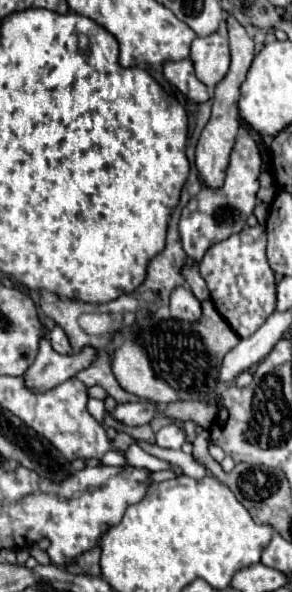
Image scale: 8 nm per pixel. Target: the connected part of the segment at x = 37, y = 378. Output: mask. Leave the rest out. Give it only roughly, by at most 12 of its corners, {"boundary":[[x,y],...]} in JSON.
{"boundary":[[42,326],[37,358],[23,374],[25,388],[47,392],[95,358],[51,348]]}

